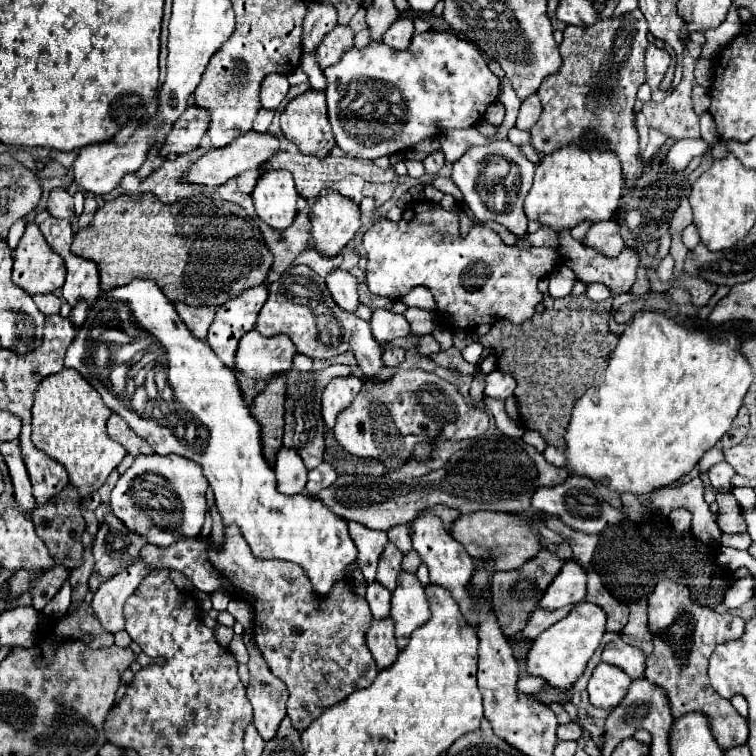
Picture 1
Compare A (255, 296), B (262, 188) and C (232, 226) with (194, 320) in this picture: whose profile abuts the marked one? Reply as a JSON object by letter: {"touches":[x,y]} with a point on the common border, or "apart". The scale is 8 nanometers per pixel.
{"A":{"touches":[210,323]},"B":"apart","C":{"touches":[194,306]}}

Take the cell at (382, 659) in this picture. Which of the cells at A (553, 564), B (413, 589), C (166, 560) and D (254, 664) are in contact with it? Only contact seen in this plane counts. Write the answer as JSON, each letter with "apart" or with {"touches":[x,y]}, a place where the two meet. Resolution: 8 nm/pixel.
{"A":"apart","B":{"touches":[394,632]},"C":{"touches":[368,646]},"D":"apart"}

